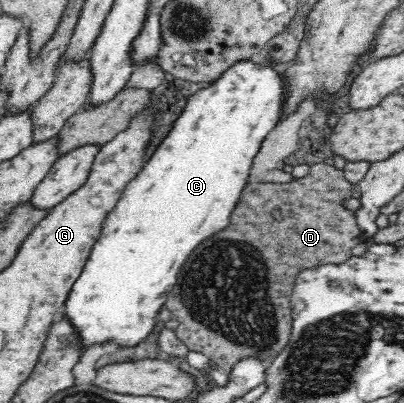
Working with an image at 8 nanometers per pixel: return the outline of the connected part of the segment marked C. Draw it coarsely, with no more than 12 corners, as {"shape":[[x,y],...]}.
{"shape":[[286,73],[189,95],[106,215],[63,313],[84,349],[151,333],[228,226]]}

